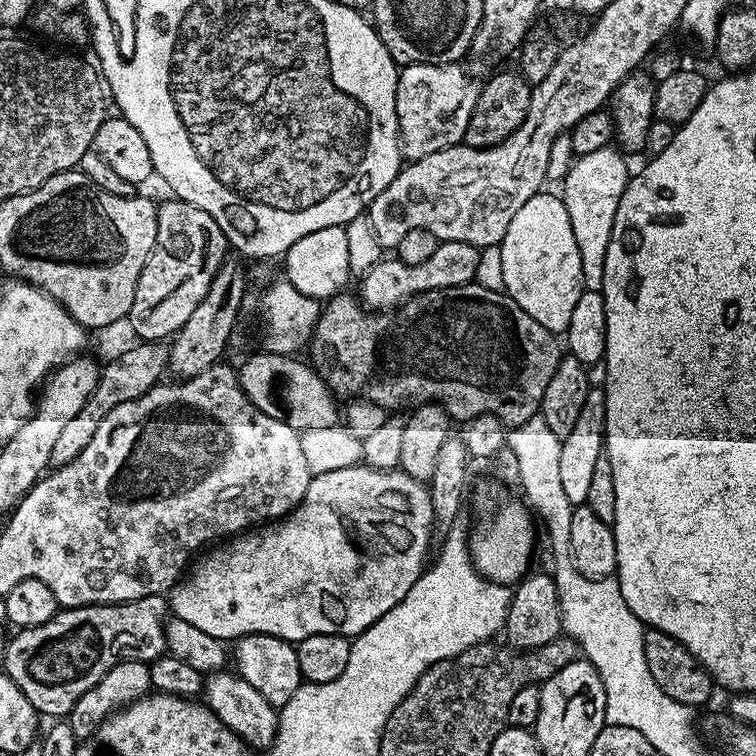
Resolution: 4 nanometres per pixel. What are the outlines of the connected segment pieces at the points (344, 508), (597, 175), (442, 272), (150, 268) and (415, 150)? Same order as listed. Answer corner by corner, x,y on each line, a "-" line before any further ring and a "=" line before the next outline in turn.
363,463
355,464
354,467
346,470
330,470
326,474
312,477
300,505
292,509
279,523
272,522
259,530
245,531
243,534
208,550
213,550
213,552
205,551
199,557
201,560
196,572
189,571
187,573
187,576
189,575
188,581
186,581
186,576
183,582
177,583
171,589
170,612
172,616
182,618
182,622
191,622
192,625
198,626
198,630
203,630
205,634
210,634
225,642
235,642
242,636
253,636
254,634
266,634
289,642
299,642
314,634
334,634
335,636
355,638
365,632
374,622
378,622
378,618
382,618
394,606
398,606
398,602
402,602
402,598
406,598
410,586
414,586
414,582
418,582
418,578
429,563
428,547
432,542
434,543
431,494
423,483
408,476
404,471
384,471
367,467
=
615,147
599,148
577,157
562,181
564,190
561,190
560,197
570,215
578,252
582,256
584,289
588,291
602,292
604,288
605,256
613,232
614,214
630,179
630,171
623,158
626,159
=
445,240
437,243
434,254
426,258
426,262
418,262
418,266
405,264
399,258
380,260
364,276
360,284
358,296
371,311
383,313
405,304
413,296
438,290
439,288
453,288
463,284
471,284
477,279
476,271
480,268
481,249
470,246
466,242
450,242
=
167,198
160,200
156,206
158,230
154,238
154,250
150,250
150,258
146,258
146,266
142,266
142,278
138,278
138,290
134,290
134,302
126,317
126,324
132,327
132,332
144,342
164,342
176,335
181,326
194,314
194,309
203,301
216,271
226,259
230,245
222,234
218,222
206,214
206,210
198,210
185,200
=
463,63
454,64
405,64
399,69
396,77
396,113
400,127
400,155
411,162
418,158
426,158
426,154
438,154
438,150
446,150
450,146
461,143
466,134
466,126
470,122
470,114
478,102
481,81
475,80
464,69

